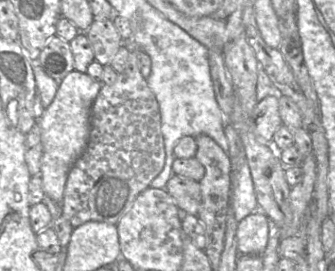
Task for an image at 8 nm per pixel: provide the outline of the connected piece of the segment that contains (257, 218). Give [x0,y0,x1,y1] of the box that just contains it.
[236,214,270,254]

